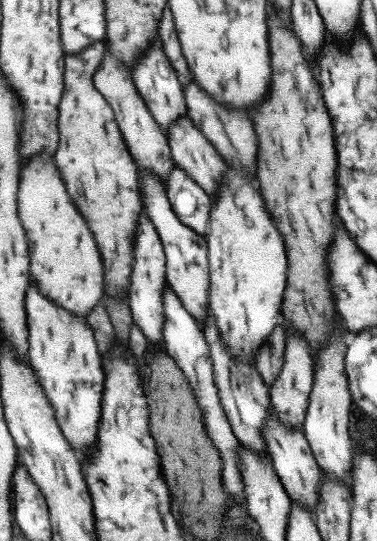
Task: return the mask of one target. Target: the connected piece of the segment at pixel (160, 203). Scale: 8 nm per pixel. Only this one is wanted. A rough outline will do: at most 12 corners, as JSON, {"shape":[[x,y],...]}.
{"shape":[[141,176],[166,252],[166,277],[193,318],[208,318],[208,242],[176,215],[164,180]]}

